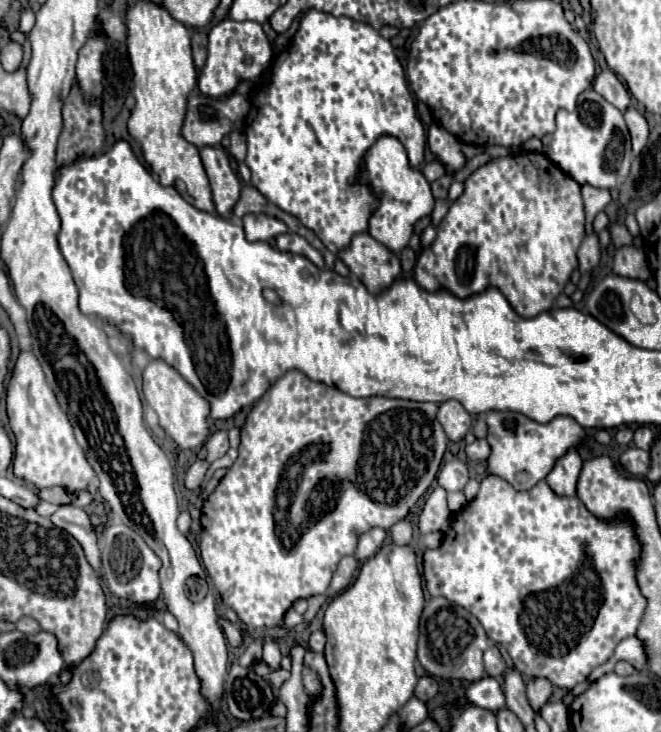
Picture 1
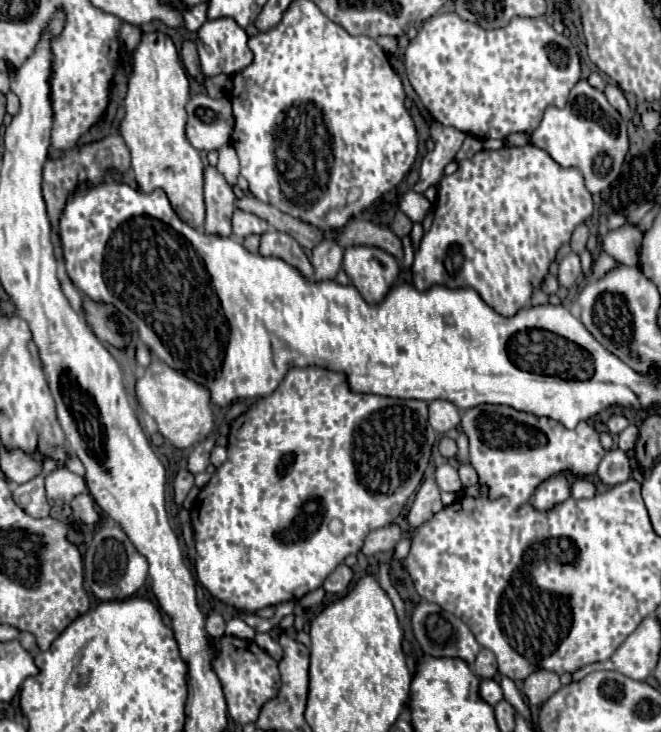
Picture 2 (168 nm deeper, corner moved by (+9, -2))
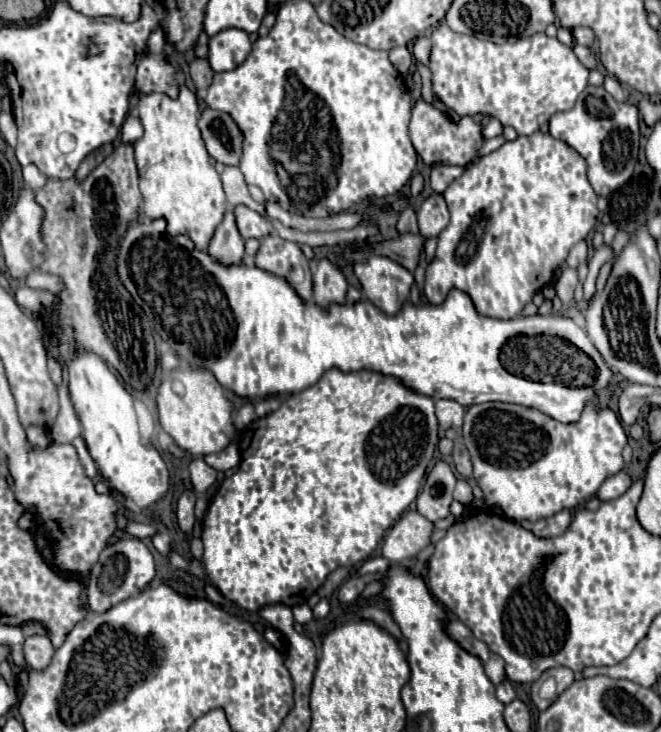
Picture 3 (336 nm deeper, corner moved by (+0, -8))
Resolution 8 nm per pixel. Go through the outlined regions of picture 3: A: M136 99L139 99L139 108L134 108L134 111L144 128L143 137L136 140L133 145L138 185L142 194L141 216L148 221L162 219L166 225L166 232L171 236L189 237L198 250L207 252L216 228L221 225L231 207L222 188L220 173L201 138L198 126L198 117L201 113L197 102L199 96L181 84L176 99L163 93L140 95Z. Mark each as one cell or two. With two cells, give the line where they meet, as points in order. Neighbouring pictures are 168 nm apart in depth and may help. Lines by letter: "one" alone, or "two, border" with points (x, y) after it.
A: one

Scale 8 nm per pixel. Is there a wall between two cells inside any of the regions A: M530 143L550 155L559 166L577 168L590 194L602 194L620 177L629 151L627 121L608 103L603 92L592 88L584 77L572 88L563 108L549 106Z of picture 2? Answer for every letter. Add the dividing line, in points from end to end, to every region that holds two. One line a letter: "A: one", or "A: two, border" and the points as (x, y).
A: one

